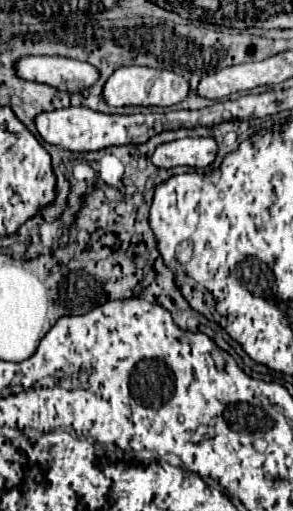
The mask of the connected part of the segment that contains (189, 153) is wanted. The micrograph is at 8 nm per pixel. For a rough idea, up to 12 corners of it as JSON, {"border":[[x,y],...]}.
{"border":[[182,138],[152,154],[158,168],[206,168],[216,158],[214,138]]}

